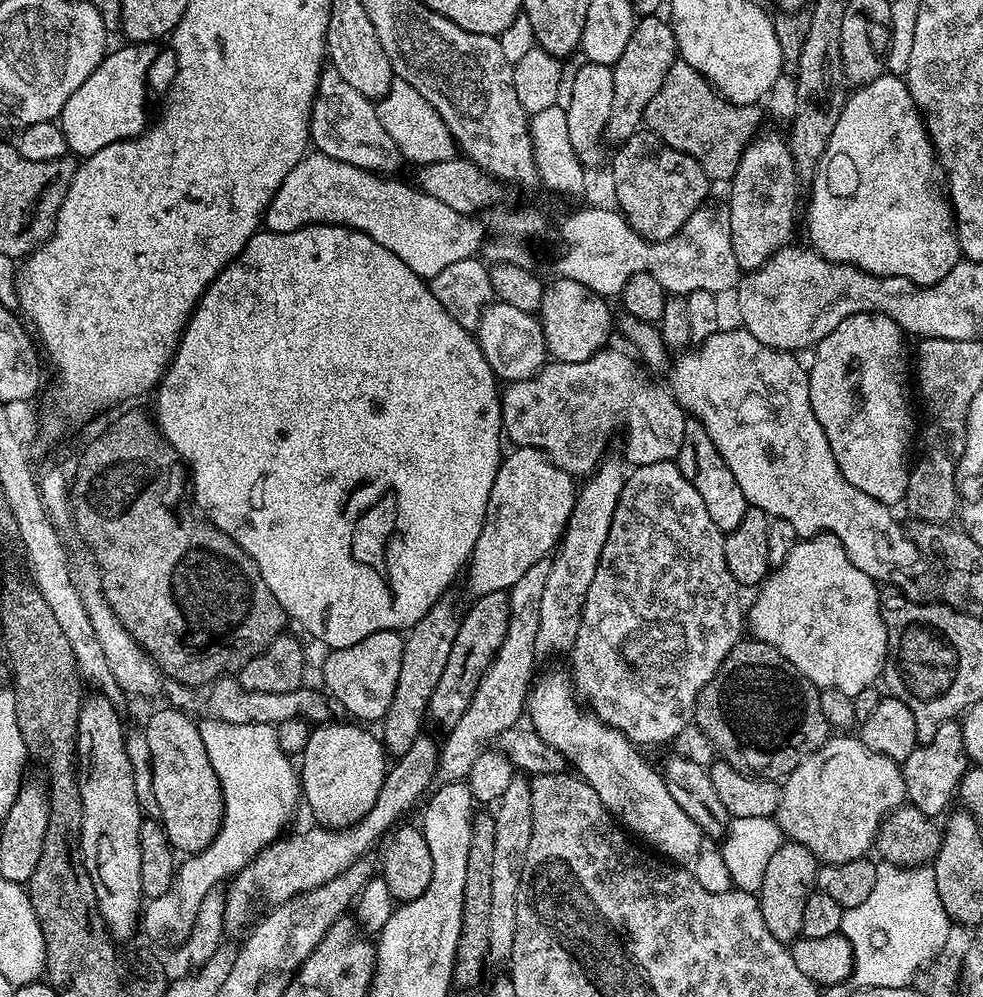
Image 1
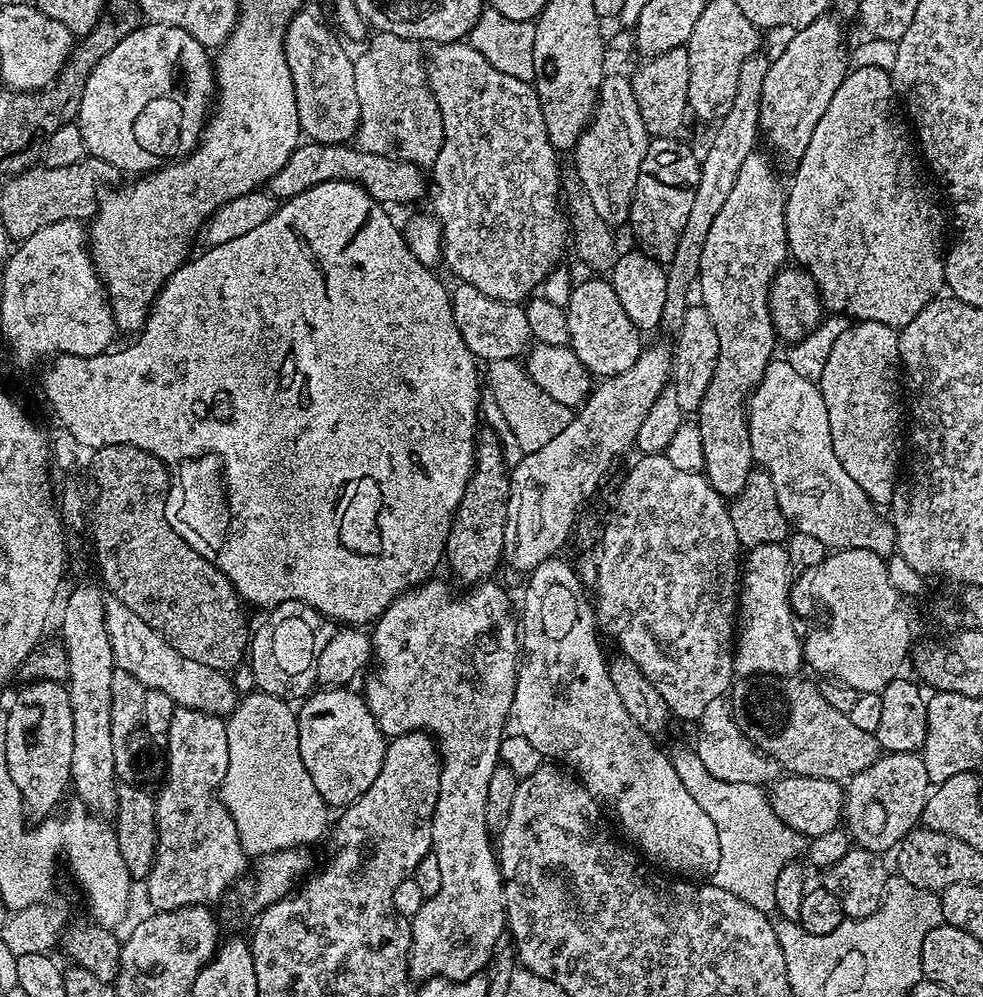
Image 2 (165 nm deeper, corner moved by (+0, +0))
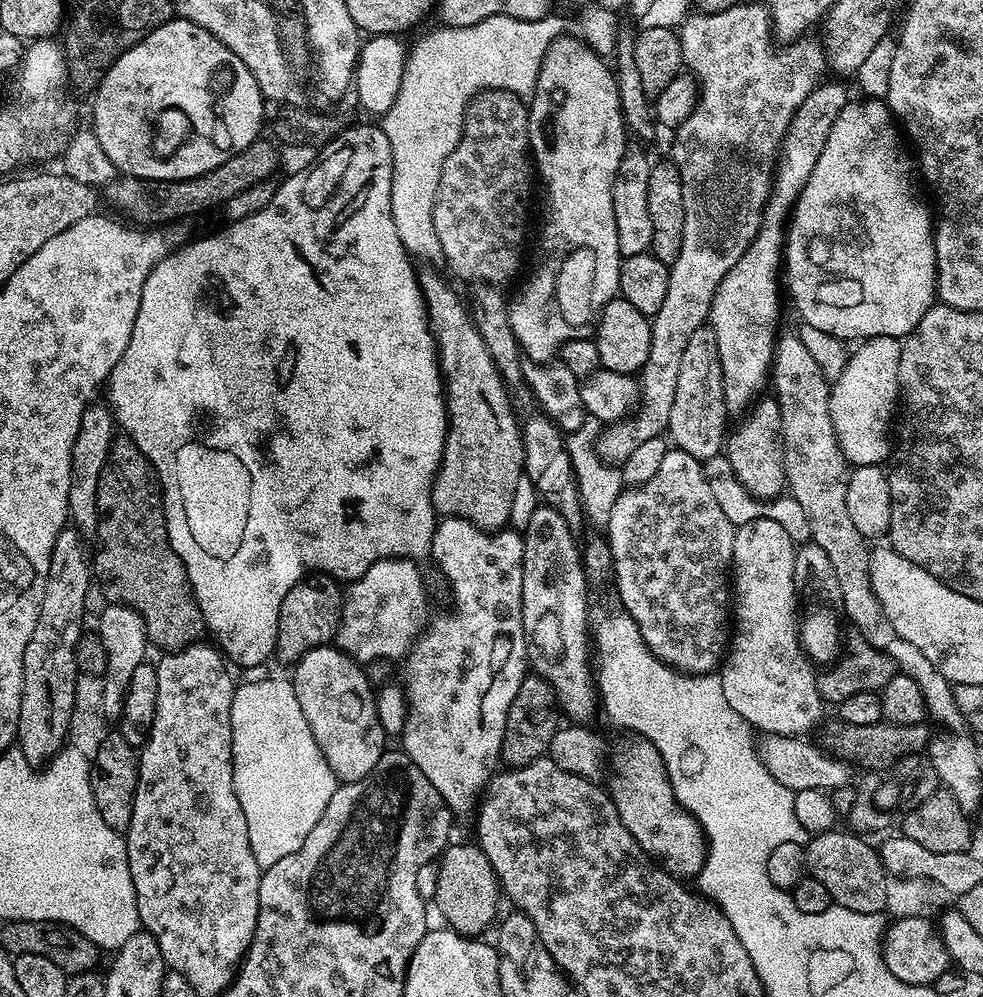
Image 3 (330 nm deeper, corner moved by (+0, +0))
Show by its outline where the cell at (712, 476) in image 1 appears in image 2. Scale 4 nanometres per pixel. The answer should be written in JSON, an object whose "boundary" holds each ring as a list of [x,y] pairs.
{"boundary":[[[751,152],[746,162],[742,162],[742,170],[738,170],[738,178],[734,178],[734,190],[726,194],[726,203],[722,205],[722,210],[718,210],[710,225],[710,234],[706,234],[698,277],[699,303],[710,314],[710,322],[714,322],[714,331],[718,333],[718,366],[714,366],[714,378],[710,378],[710,386],[706,386],[698,413],[704,459],[702,475],[710,482],[712,489],[725,498],[739,494],[742,486],[746,486],[746,478],[750,478],[754,470],[746,405],[756,383],[768,369],[768,363],[774,359],[775,352],[772,351],[778,345],[778,337],[768,309],[768,291],[773,278],[785,267],[790,256],[784,217],[786,188],[783,183],[780,185],[776,181],[762,152]]]}

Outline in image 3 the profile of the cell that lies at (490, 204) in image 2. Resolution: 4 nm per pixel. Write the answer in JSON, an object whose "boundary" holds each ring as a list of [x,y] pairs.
{"boundary":[[[489,88],[487,92],[479,92],[475,98],[468,103],[468,109],[464,112],[464,129],[460,135],[458,146],[446,158],[442,166],[442,174],[438,178],[438,194],[434,198],[434,231],[438,234],[438,242],[442,242],[442,254],[448,268],[456,276],[461,276],[467,282],[483,282],[504,286],[504,283],[520,268],[520,243],[524,240],[524,227],[528,220],[528,195],[532,192],[532,176],[534,180],[534,161],[528,147],[528,108],[521,97],[515,96],[513,92]]]}

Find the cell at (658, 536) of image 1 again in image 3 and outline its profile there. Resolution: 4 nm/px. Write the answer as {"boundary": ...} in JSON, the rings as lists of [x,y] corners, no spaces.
{"boundary":[[[675,446],[669,447],[662,460],[662,466],[659,467],[654,478],[650,478],[645,484],[636,487],[625,487],[618,498],[618,502],[614,502],[614,510],[610,510],[610,518],[606,525],[606,531],[608,531],[606,548],[610,553],[610,572],[614,580],[616,576],[616,592],[620,595],[621,602],[624,603],[621,604],[623,611],[627,612],[630,618],[634,618],[634,622],[649,650],[662,663],[669,664],[677,672],[694,676],[715,673],[721,667],[726,655],[726,649],[730,644],[730,569],[736,530],[737,525],[732,524],[730,518],[726,518],[726,514],[722,514],[722,509],[718,507],[714,493],[710,491],[710,485],[706,483],[703,463]]]}

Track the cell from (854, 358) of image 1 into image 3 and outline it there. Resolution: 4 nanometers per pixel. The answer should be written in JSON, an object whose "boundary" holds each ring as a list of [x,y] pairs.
{"boundary":[[[873,336],[861,341],[845,362],[845,369],[836,380],[831,381],[829,394],[829,412],[833,419],[834,434],[837,435],[837,444],[849,465],[855,467],[883,465],[889,459],[894,447],[890,429],[894,424],[892,411],[897,411],[900,383],[898,382],[898,361],[901,357],[902,342],[895,336]]]}

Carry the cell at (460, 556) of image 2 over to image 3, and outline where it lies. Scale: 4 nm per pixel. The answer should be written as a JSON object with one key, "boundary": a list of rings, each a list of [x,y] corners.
{"boundary":[[[424,266],[416,273],[428,311],[428,325],[432,327],[432,336],[436,340],[440,375],[444,381],[444,403],[448,406],[448,437],[444,440],[436,481],[432,484],[432,505],[441,517],[457,516],[485,530],[500,530],[512,516],[516,487],[520,484],[520,476],[522,480],[525,475],[522,424],[509,389],[504,387],[500,371],[494,366],[494,358],[490,358],[490,350],[486,350],[486,342],[482,342],[482,334],[478,334],[474,326],[469,307],[465,301],[464,304],[460,301],[459,294],[436,271],[435,267]]]}

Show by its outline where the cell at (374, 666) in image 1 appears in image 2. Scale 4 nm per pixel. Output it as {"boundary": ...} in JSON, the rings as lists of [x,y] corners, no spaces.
{"boundary":[[[437,578],[429,579],[411,592],[403,592],[390,607],[375,621],[370,632],[372,642],[371,659],[376,660],[376,673],[368,680],[368,685],[362,688],[362,695],[368,703],[370,714],[374,714],[374,722],[378,722],[380,731],[385,737],[401,736],[407,732],[427,732],[438,741],[440,750],[440,793],[438,802],[434,806],[432,814],[432,850],[431,855],[438,862],[438,874],[440,885],[438,892],[427,897],[421,908],[410,919],[410,931],[412,933],[412,945],[408,947],[408,974],[413,981],[426,980],[468,980],[472,976],[481,975],[489,967],[490,961],[497,955],[496,943],[500,935],[506,932],[506,917],[504,915],[504,882],[500,878],[500,866],[494,846],[488,842],[490,829],[486,826],[486,790],[490,786],[490,774],[500,764],[500,741],[506,735],[504,723],[509,723],[512,703],[514,702],[514,690],[516,689],[516,674],[518,671],[518,620],[512,617],[512,604],[508,596],[499,588],[496,582],[481,582],[465,596],[455,596],[442,581]]]}

